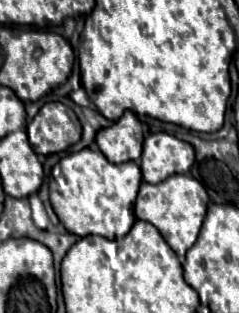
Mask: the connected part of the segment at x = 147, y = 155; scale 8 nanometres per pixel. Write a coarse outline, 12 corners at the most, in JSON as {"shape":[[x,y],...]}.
{"shape":[[169,133],[143,143],[147,183],[187,173],[195,149]]}

